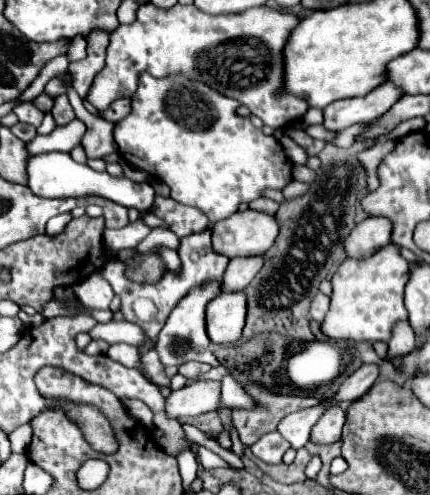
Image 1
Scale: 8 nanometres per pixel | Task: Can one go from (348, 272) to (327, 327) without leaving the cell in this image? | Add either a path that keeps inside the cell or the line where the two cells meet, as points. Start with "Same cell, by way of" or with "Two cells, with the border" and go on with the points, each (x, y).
Same cell, by way of (347, 303)

